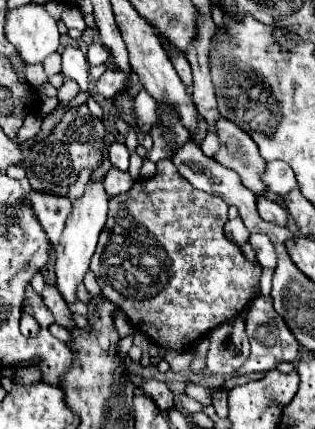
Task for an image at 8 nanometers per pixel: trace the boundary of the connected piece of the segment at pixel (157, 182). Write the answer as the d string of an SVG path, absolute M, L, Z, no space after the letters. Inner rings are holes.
M162 159L156 163L156 175L150 179L138 179L130 191L110 197L110 211L108 211L108 221L104 231L100 233L100 241L96 247L96 253L92 255L92 263L90 269L96 275L96 281L104 293L106 299L110 299L118 309L122 309L128 319L132 321L132 327L140 333L144 333L146 337L150 337L156 345L160 345L162 349L174 349L174 351L184 351L186 347L190 347L192 343L196 343L198 339L202 339L210 329L214 329L216 325L240 315L246 305L254 299L256 293L256 285L262 277L262 267L258 263L248 261L242 253L240 247L234 245L232 241L226 239L224 235L224 223L228 221L228 205L226 201L222 201L220 197L212 197L210 193L202 193L200 189L194 189L174 167L174 163L170 159Z

